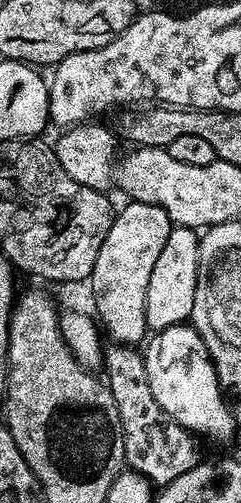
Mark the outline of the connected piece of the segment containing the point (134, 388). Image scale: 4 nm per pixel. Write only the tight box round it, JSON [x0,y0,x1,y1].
[102,344,200,486]

